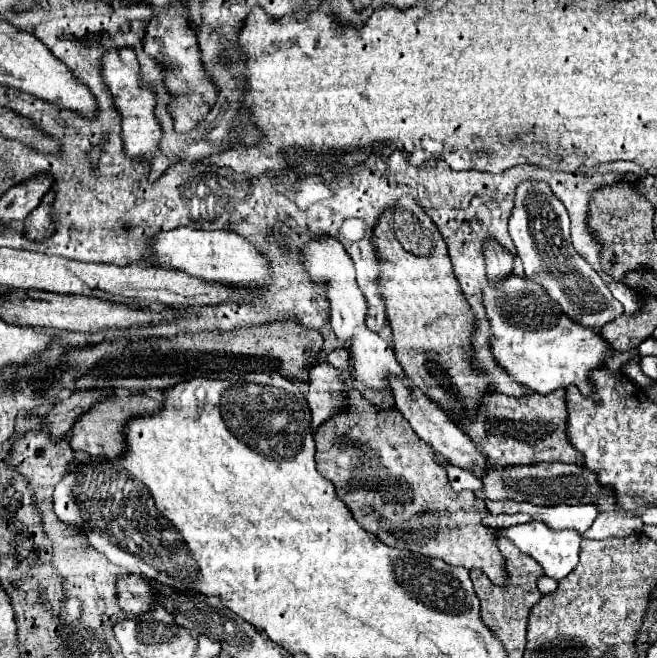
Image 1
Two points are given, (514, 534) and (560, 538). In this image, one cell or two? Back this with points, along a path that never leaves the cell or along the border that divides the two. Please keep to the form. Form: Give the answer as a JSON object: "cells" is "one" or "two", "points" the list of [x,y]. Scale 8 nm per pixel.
{"cells":"one","points":[[561,547]]}

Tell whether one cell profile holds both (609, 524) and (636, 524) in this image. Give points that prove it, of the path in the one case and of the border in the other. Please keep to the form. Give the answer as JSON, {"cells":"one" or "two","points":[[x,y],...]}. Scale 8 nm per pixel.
{"cells":"one","points":[[622,522]]}

